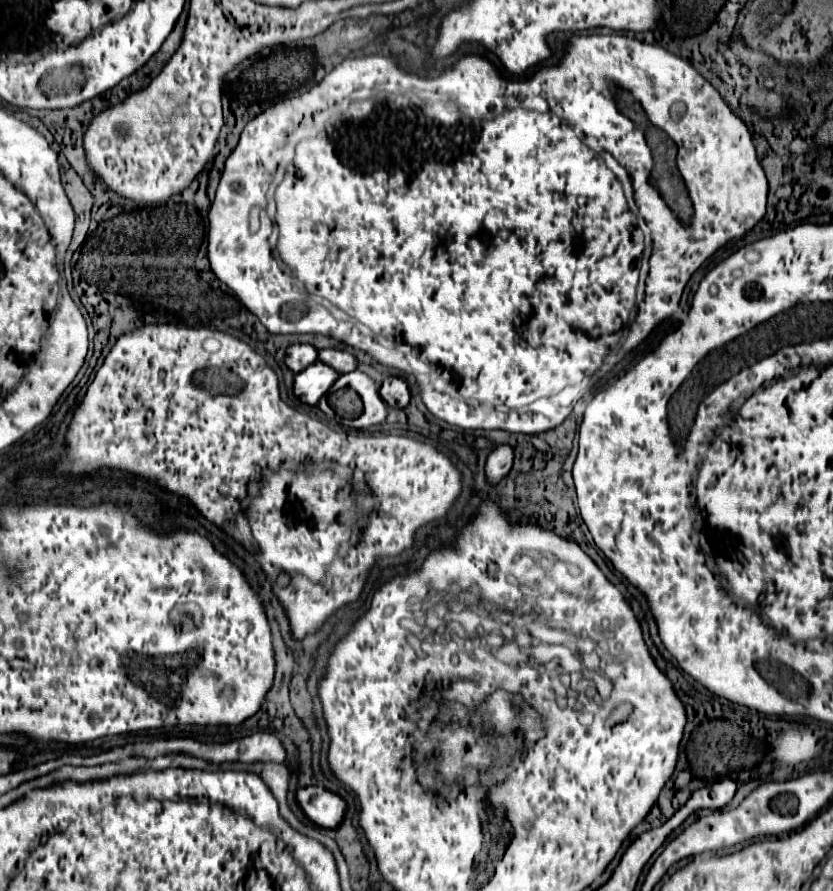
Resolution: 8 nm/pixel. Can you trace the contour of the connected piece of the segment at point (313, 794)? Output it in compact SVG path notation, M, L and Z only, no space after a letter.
M304 787L298 789L296 797L308 819L316 825L334 829L342 823L346 813L346 801L340 795L324 787Z

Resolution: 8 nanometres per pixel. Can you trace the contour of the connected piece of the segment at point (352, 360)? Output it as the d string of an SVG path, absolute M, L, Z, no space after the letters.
M322 349L318 361L330 365L332 369L336 369L338 373L348 373L356 369L356 357L346 353L346 351L338 351L338 349Z

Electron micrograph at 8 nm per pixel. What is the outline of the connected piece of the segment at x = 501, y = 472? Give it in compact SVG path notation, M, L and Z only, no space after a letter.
M498 445L486 461L486 477L490 483L498 483L508 475L514 463L514 449L510 445Z

